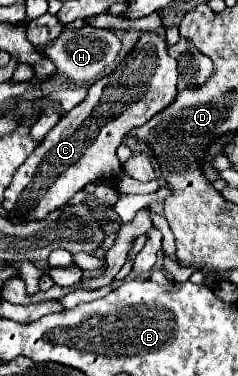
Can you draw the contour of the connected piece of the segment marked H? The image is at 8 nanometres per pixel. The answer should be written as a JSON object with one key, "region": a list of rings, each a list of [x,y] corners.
{"region":[[[83,26],[83,28],[65,30],[65,32],[55,40],[55,44],[53,44],[49,50],[45,50],[45,54],[47,54],[49,60],[57,66],[57,72],[65,74],[65,76],[71,78],[71,80],[85,82],[85,80],[95,80],[95,78],[99,78],[99,74],[101,74],[109,64],[113,64],[113,60],[115,60],[117,54],[121,52],[121,48],[123,48],[123,44],[121,44],[121,40],[115,36],[113,30]]]}

